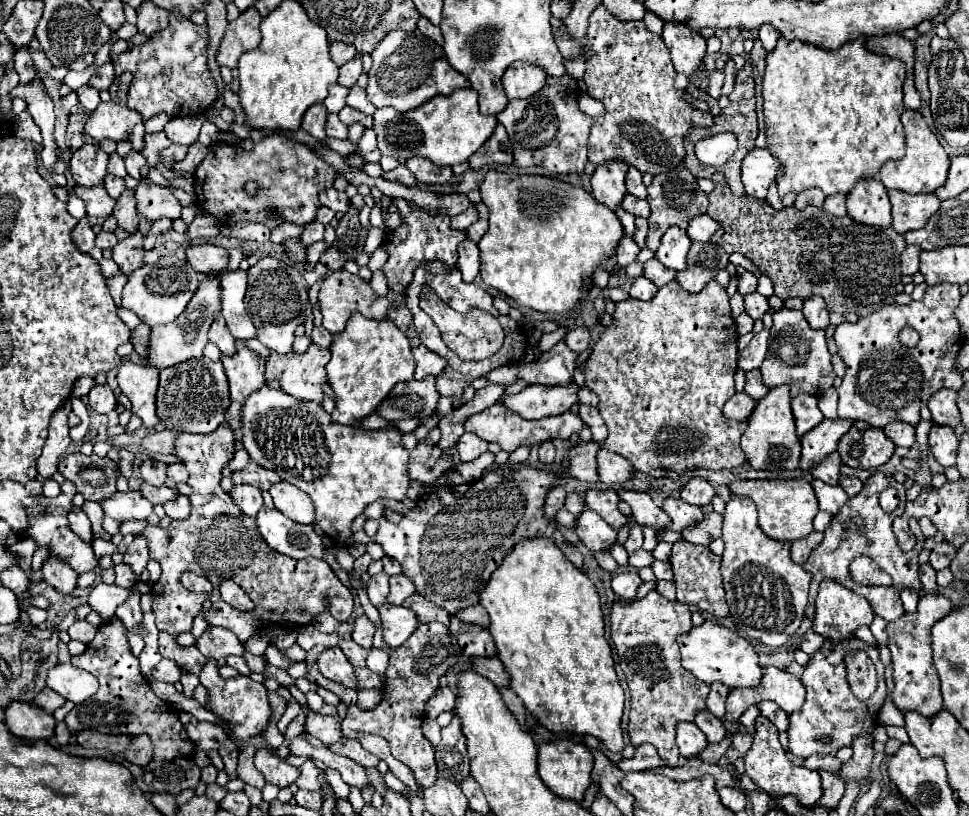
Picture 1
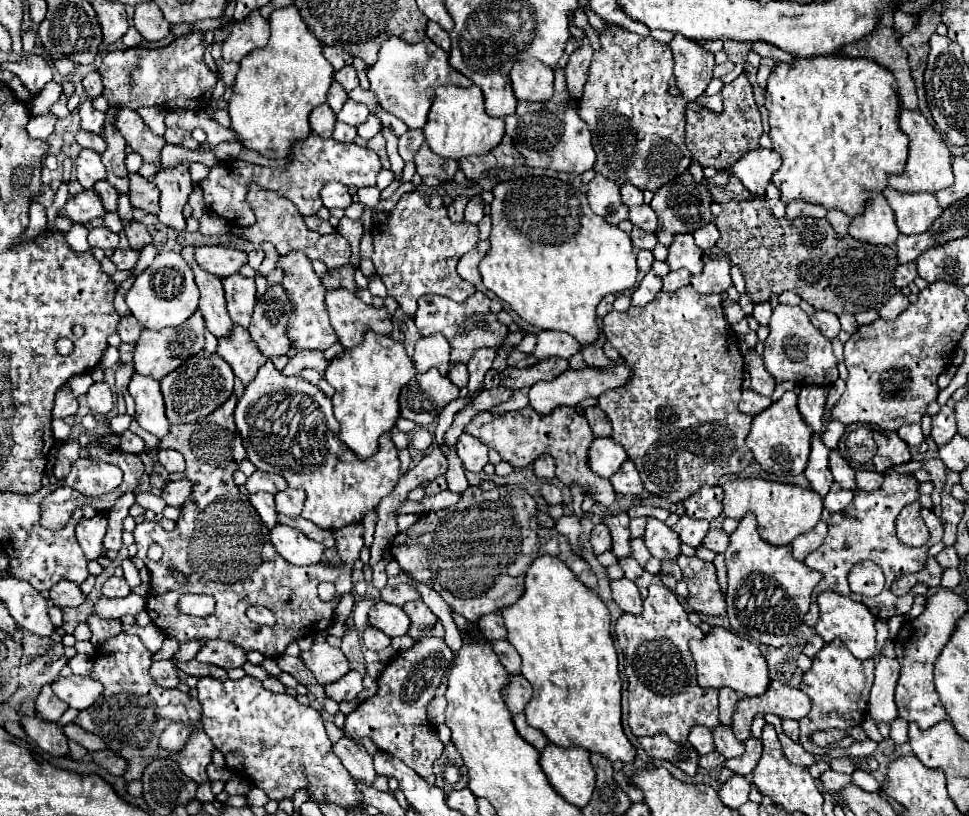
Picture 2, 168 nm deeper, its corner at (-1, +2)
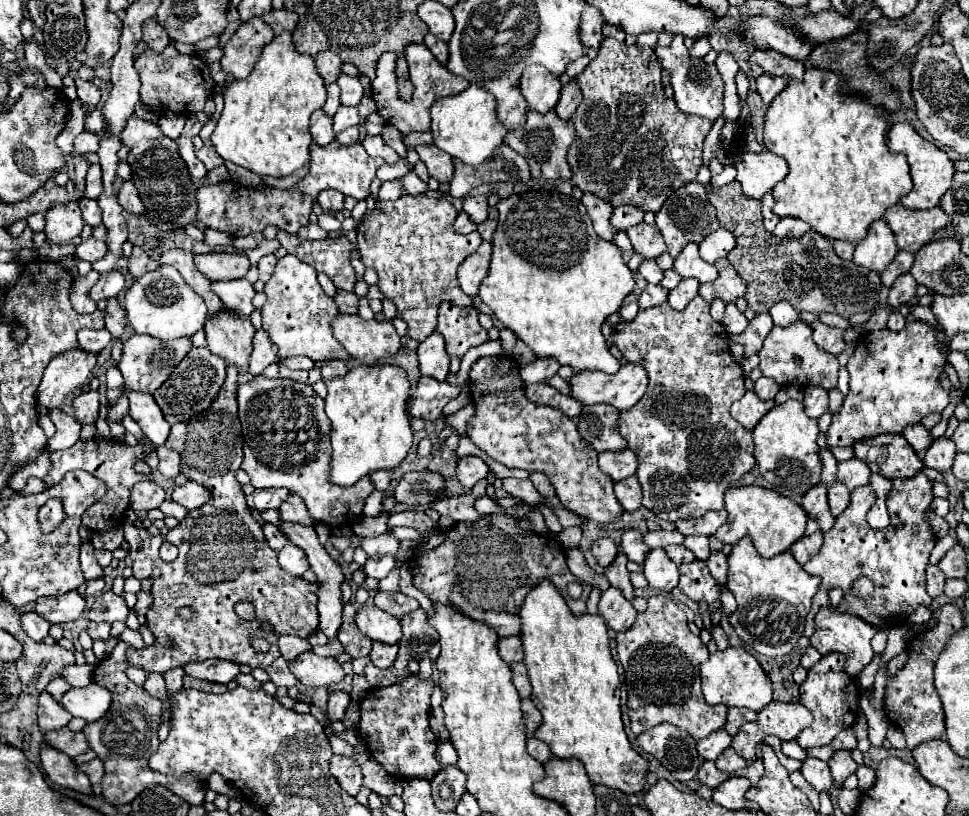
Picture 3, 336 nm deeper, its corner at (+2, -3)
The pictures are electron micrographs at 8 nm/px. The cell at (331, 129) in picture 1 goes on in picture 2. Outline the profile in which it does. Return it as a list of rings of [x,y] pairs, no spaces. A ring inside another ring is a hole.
[[[341,121],[335,123],[335,129],[333,129],[333,139],[337,141],[353,141],[357,135],[357,129],[351,127],[351,125],[345,125]]]

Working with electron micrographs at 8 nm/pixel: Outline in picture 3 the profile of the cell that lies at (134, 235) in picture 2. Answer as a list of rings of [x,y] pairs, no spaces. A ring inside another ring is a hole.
[[[134,246],[132,256],[130,256],[130,260],[128,260],[128,274],[130,274],[134,280],[138,280],[140,276],[144,276],[146,272],[156,270],[156,268],[158,268],[158,264],[156,264],[152,258],[148,258],[144,250],[138,248],[138,246]]]

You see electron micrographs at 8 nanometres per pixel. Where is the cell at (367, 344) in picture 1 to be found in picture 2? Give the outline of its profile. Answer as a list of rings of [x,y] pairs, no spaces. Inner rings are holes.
[[[371,329],[365,331],[363,341],[357,347],[345,349],[329,363],[323,377],[329,385],[335,387],[333,411],[335,419],[341,423],[339,437],[361,459],[377,453],[379,435],[395,427],[395,421],[399,417],[399,391],[415,375],[415,365],[405,347],[389,335],[379,335]]]

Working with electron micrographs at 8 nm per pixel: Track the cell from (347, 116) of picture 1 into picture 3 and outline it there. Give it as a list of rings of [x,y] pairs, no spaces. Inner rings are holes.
[[[340,106],[338,112],[334,114],[334,132],[336,134],[340,134],[348,126],[356,126],[356,124],[360,124],[360,116],[358,116],[358,110],[352,106]]]

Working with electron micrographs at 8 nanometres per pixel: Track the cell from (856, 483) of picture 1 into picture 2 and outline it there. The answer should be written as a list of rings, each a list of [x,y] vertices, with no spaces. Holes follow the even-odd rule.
[[[859,471],[855,477],[855,489],[857,491],[873,491],[881,485],[883,475],[875,471]]]

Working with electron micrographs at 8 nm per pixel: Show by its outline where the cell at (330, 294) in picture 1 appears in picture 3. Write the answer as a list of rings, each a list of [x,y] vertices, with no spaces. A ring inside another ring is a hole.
[[[340,314],[334,320],[334,336],[354,360],[366,366],[380,364],[402,348],[394,324],[386,320],[366,322],[360,316]]]

